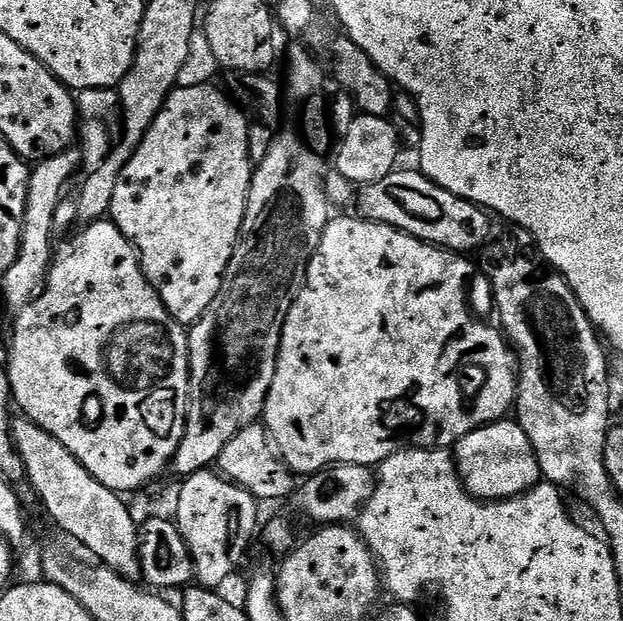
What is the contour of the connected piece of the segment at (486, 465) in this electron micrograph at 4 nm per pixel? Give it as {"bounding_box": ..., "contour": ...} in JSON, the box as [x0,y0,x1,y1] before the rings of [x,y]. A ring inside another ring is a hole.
{"bounding_box":[454,420,542,500],"contour":[[[515,420],[491,422],[489,426],[483,426],[474,432],[470,432],[461,442],[456,443],[454,457],[456,460],[456,471],[460,473],[460,480],[464,484],[464,489],[477,500],[517,498],[520,494],[527,493],[542,478],[540,461],[536,458],[534,448],[530,444],[524,429]]]}

